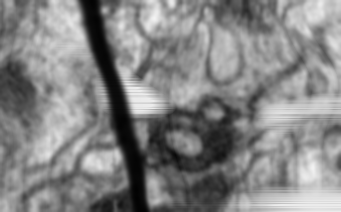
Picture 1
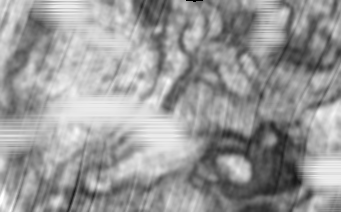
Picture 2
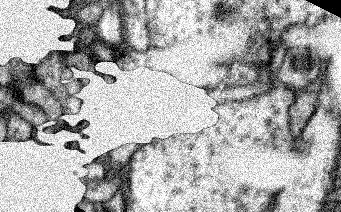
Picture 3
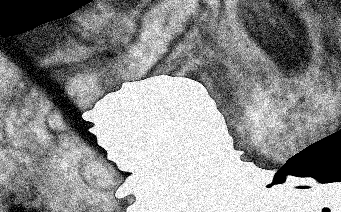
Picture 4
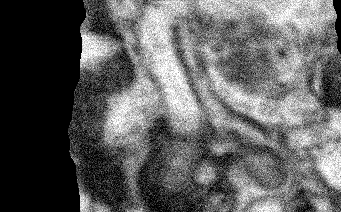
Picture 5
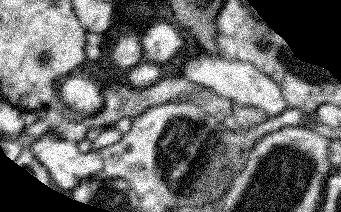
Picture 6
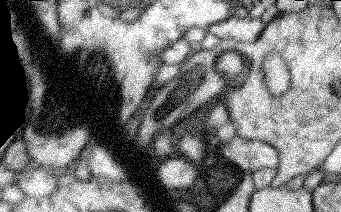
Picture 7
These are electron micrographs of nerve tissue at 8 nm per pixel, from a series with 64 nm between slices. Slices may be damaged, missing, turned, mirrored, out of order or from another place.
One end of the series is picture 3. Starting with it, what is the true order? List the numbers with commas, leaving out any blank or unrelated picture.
3, 2, 1, 5, 4, 6, 7

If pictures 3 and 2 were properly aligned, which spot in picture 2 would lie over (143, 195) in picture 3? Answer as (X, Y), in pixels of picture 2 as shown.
(138, 34)

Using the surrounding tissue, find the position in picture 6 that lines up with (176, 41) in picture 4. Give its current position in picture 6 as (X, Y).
(230, 98)

